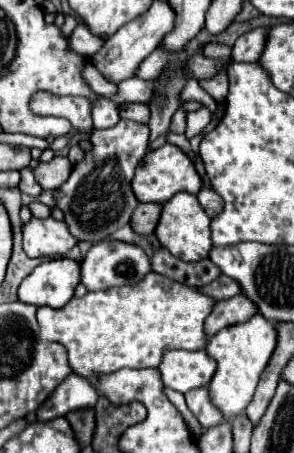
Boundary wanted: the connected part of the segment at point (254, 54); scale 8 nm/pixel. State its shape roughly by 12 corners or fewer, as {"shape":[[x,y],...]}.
{"shape":[[268,28],[242,34],[234,62],[256,62],[264,50]]}

